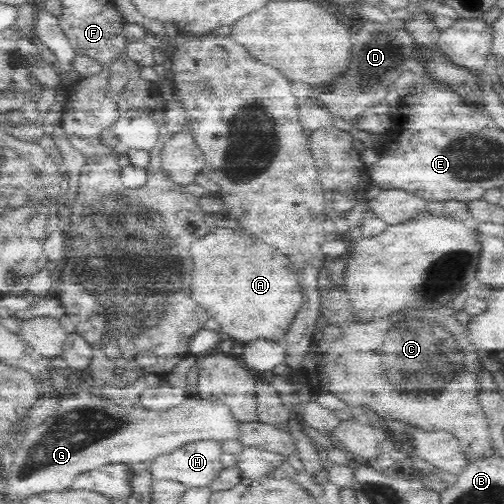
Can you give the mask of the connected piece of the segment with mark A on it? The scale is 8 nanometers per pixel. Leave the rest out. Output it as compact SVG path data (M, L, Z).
M226 226L216 227L202 238L194 240L191 254L194 258L192 296L196 304L204 308L206 314L212 316L230 338L245 343L256 340L280 342L300 308L300 286L296 282L296 272L284 254L266 246L262 240L251 236L250 233L232 230Z

